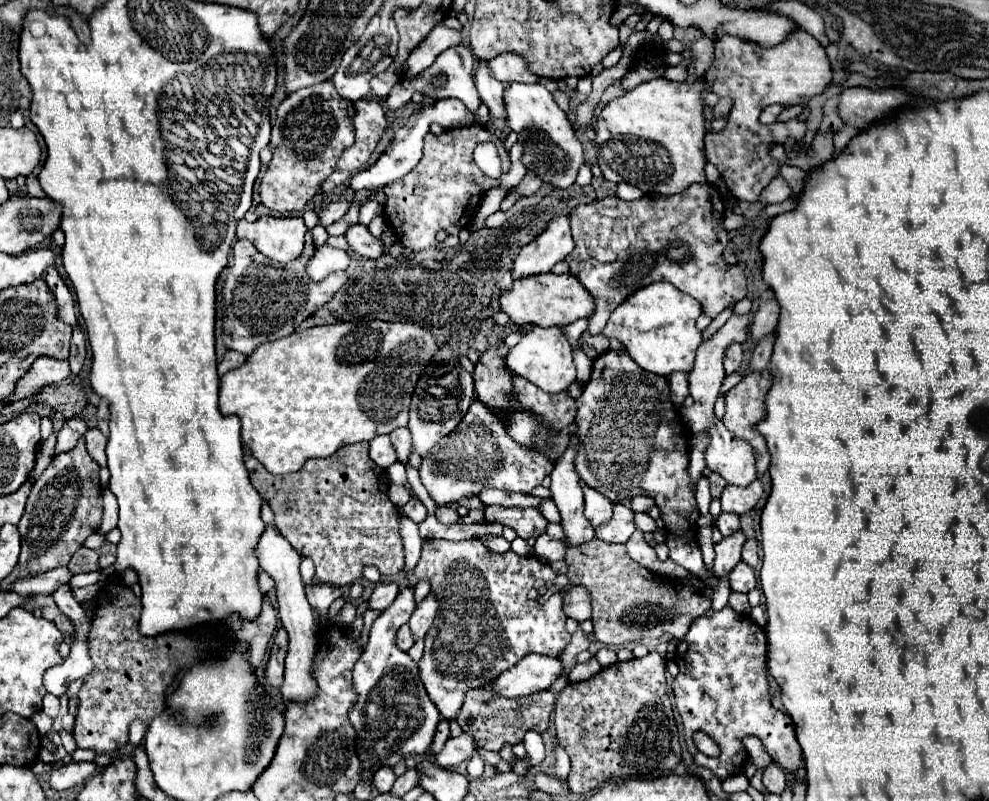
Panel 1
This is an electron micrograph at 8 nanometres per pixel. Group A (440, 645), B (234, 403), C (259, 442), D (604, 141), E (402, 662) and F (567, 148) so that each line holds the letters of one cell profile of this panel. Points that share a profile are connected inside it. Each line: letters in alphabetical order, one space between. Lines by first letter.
A
B C
D
E
F

